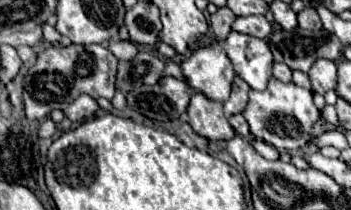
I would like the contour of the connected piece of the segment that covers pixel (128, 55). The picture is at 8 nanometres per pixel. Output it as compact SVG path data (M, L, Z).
M110 40L106 42L106 48L118 58L118 60L132 60L138 54L138 46L130 40Z

